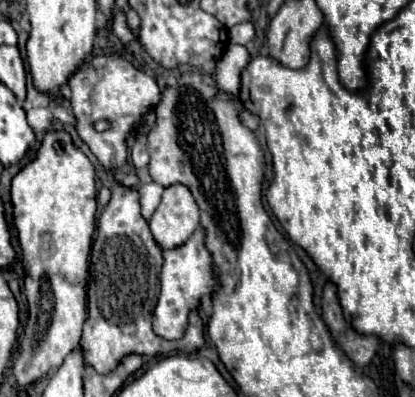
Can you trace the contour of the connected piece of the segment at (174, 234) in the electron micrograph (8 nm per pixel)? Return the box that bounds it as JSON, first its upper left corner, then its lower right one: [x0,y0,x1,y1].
[150,183,200,249]

